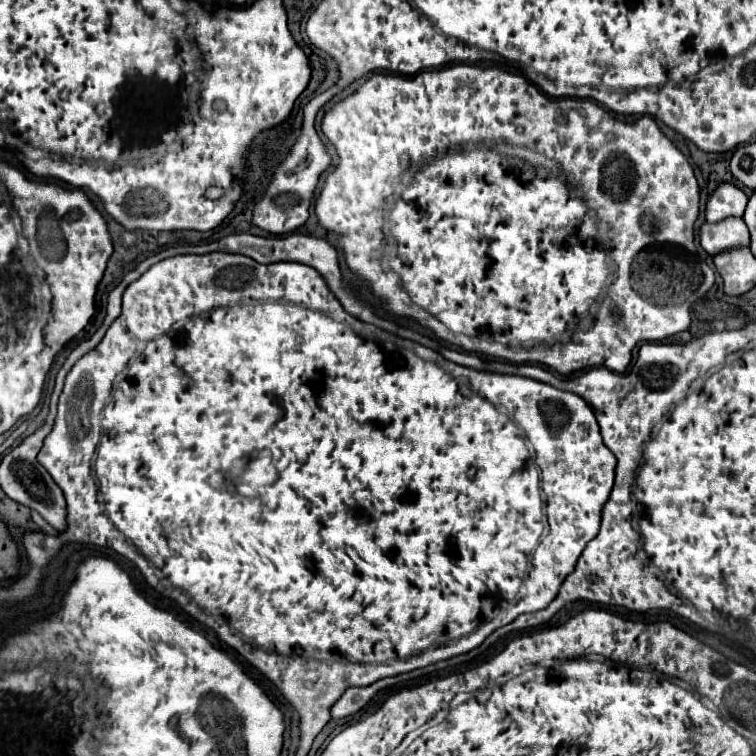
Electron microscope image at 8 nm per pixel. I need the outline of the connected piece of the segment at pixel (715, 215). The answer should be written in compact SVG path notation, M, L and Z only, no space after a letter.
M719 183L711 197L705 203L705 219L709 223L717 223L729 215L743 215L747 205L747 195L733 183Z

